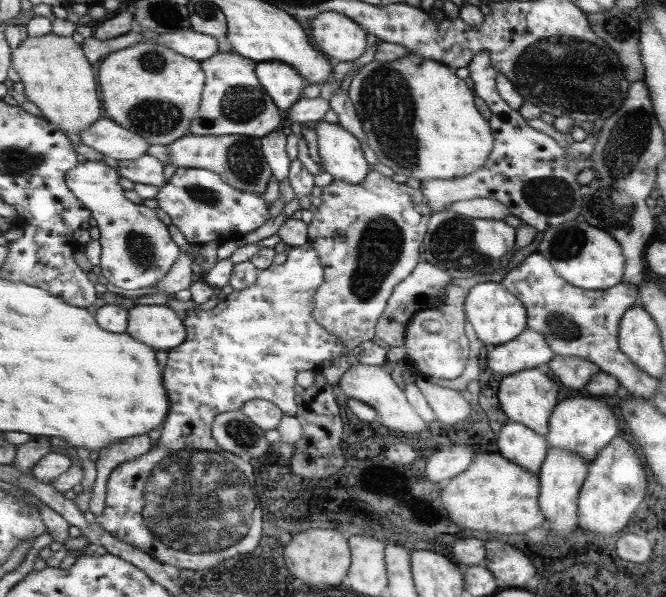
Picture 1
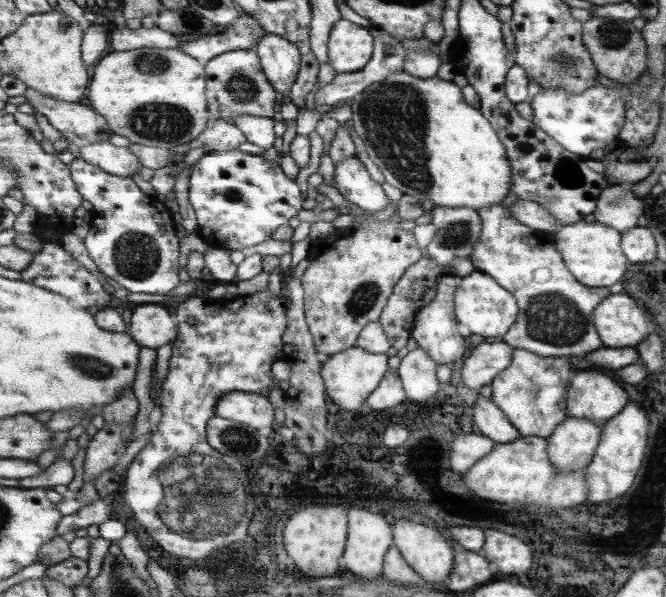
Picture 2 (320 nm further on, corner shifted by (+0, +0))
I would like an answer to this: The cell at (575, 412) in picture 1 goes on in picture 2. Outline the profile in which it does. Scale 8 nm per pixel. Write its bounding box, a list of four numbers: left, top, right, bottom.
[567,370,627,426]

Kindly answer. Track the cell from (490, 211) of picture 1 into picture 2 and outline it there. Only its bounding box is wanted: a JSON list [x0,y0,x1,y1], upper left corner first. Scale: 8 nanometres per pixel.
[508,199,559,233]

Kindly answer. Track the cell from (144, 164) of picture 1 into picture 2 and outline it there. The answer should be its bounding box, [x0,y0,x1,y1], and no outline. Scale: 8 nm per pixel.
[79,142,142,177]

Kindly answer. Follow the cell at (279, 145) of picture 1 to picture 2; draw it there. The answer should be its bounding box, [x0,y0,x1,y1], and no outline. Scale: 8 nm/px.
[234,114,275,150]

